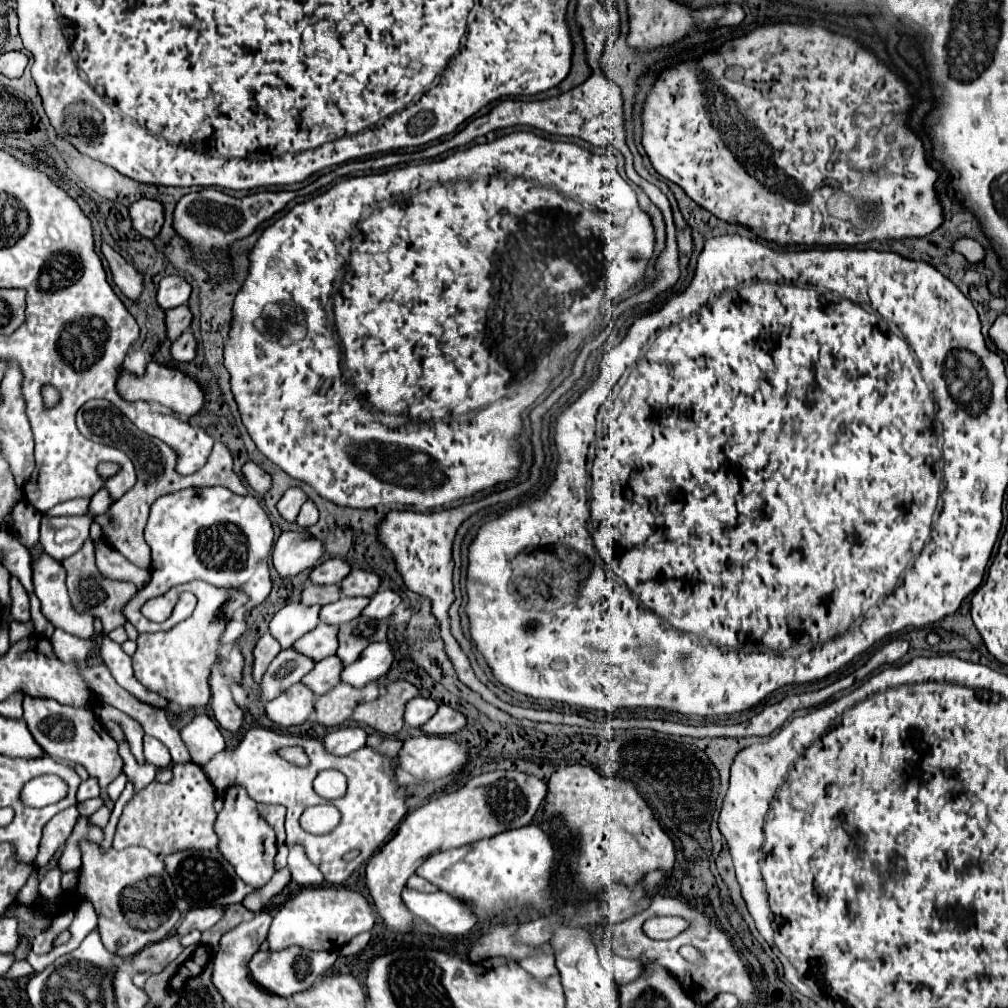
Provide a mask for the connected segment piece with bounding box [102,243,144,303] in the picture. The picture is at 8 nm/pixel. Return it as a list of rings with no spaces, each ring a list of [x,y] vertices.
[[[102,243],[102,253],[108,259],[108,265],[110,265],[110,271],[118,289],[130,301],[136,303],[144,291],[144,275],[132,263],[128,263],[122,255],[118,255],[110,245]]]

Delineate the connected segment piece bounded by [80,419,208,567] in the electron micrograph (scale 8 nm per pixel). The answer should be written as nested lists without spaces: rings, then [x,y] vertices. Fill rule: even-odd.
[[[126,419],[126,425],[116,425],[116,431],[80,431],[80,433],[86,439],[92,439],[92,441],[98,439],[104,445],[122,449],[134,463],[136,479],[138,479],[136,485],[122,499],[118,499],[118,503],[114,503],[112,509],[108,511],[108,543],[136,567],[150,567],[150,547],[144,541],[144,527],[148,521],[150,505],[166,493],[174,493],[174,491],[180,491],[186,487],[202,487],[208,483],[198,483],[198,479],[178,475],[174,471],[174,463],[176,463],[174,451],[160,439],[138,431],[130,423],[130,419]],[[120,515],[124,515],[124,519]]]

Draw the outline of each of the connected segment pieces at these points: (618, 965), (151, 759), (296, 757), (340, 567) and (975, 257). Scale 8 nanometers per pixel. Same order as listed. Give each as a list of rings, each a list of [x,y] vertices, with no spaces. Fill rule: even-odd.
[[[614,957],[614,979],[618,985],[634,981],[640,973],[642,973],[642,965],[638,961]]]
[[[149,735],[143,737],[143,754],[146,757],[146,763],[152,763],[156,767],[168,767],[172,763],[168,747]]]
[[[288,747],[288,749],[282,749],[280,755],[282,755],[284,759],[288,759],[288,761],[296,763],[296,765],[306,765],[306,763],[308,763],[308,757],[306,757],[306,753],[304,753],[300,747]]]
[[[336,557],[336,559],[328,559],[328,561],[320,563],[310,573],[310,579],[320,585],[332,585],[332,583],[342,583],[342,579],[346,579],[346,575],[350,571],[352,571],[352,567],[344,559]]]
[[[958,239],[954,243],[954,251],[962,253],[970,263],[980,263],[984,259],[984,247],[974,239]]]

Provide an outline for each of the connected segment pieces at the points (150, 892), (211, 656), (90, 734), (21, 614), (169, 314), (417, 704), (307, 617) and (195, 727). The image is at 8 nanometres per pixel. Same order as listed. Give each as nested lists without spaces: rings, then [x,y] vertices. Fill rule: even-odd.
[[[78,843],[78,849],[82,851],[82,867],[80,867],[76,885],[70,891],[66,891],[66,895],[62,895],[56,901],[40,897],[38,903],[34,905],[34,909],[40,915],[56,917],[64,909],[78,907],[78,903],[82,903],[84,899],[90,901],[94,905],[96,915],[98,915],[98,931],[100,931],[102,943],[106,945],[106,949],[110,953],[114,953],[114,955],[118,955],[122,959],[124,957],[132,957],[138,951],[142,951],[144,947],[148,947],[152,943],[158,943],[158,941],[162,941],[162,939],[166,939],[170,935],[170,931],[180,921],[182,913],[176,907],[174,883],[172,883],[168,871],[164,869],[164,863],[162,863],[162,859],[158,855],[154,855],[152,851],[146,851],[144,847],[126,847],[122,851],[110,847],[110,849],[102,851],[102,847],[96,845],[96,843]]]
[[[190,581],[172,587],[166,595],[146,601],[142,607],[142,615],[148,619],[168,619],[182,591],[190,591],[198,597],[198,605],[194,613],[166,633],[140,633],[136,641],[138,649],[132,655],[132,667],[134,667],[134,677],[148,691],[164,695],[168,703],[178,703],[184,709],[188,707],[204,709],[210,703],[208,677],[210,677],[210,667],[216,659],[216,649],[220,647],[220,637],[226,625],[234,619],[234,615],[246,607],[248,599],[246,595],[242,595],[242,591],[214,587],[202,581]]]
[[[26,697],[24,699],[24,721],[26,721],[30,733],[34,735],[36,743],[52,759],[58,757],[58,759],[68,759],[72,763],[80,763],[88,771],[88,775],[98,777],[98,785],[102,789],[106,789],[106,785],[122,773],[124,761],[118,755],[116,741],[112,737],[108,737],[108,733],[100,725],[100,721],[98,721],[98,729],[96,729],[96,717],[90,711],[60,705],[54,699]]]
[[[16,577],[10,579],[10,595],[12,595],[12,617],[16,621],[30,621],[30,601],[26,589],[20,585]]]
[[[180,305],[174,307],[170,311],[166,311],[166,327],[168,327],[168,339],[178,339],[178,335],[182,335],[192,321],[192,313],[188,305]]]
[[[416,697],[406,705],[406,713],[404,713],[404,721],[410,727],[422,727],[438,709],[438,703],[426,697]]]
[[[288,603],[284,605],[270,623],[270,633],[278,643],[288,649],[292,647],[306,631],[312,631],[320,623],[320,609],[318,605],[304,605],[304,603]]]
[[[196,715],[188,725],[180,729],[180,735],[192,755],[192,761],[200,767],[224,749],[224,737],[208,715]]]

